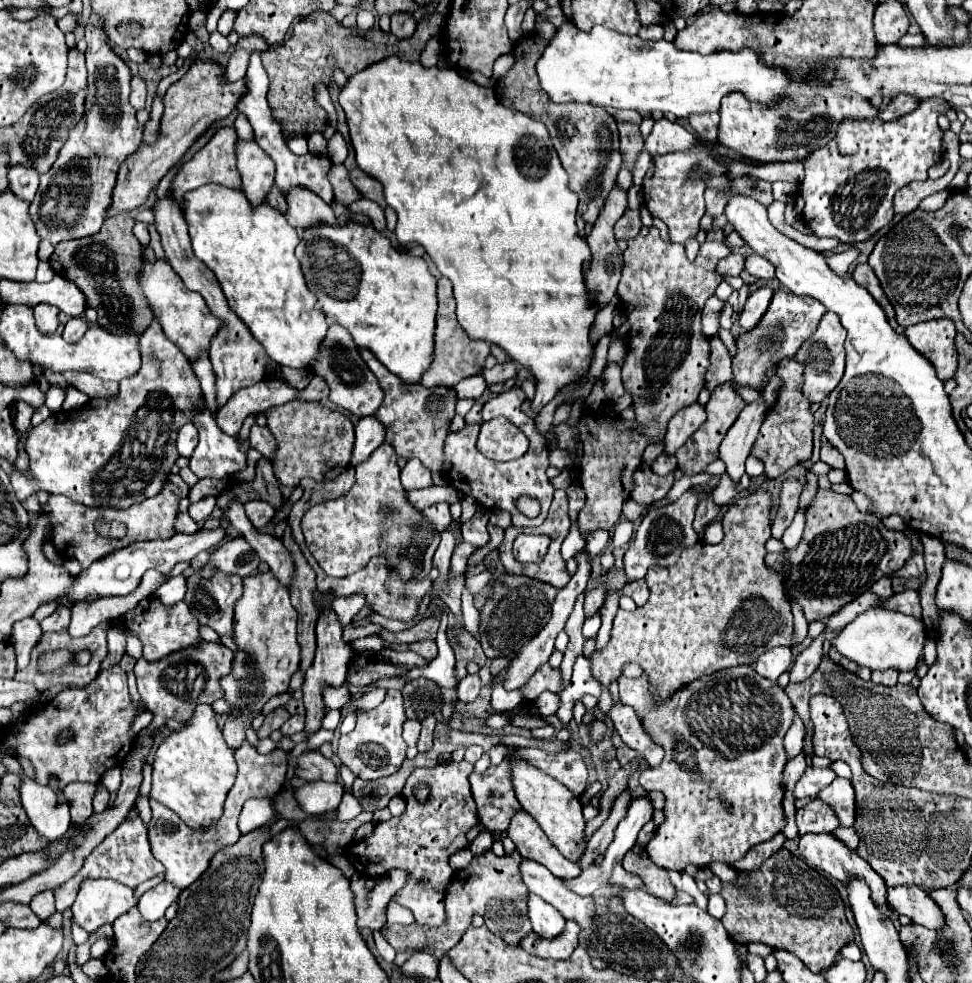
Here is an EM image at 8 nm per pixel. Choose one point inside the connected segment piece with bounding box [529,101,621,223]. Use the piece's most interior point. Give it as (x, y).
(586, 139)

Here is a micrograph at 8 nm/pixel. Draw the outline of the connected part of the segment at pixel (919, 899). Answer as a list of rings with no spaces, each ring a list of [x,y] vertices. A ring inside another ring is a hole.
[[[917,885],[887,887],[885,899],[895,913],[907,915],[913,919],[913,923],[919,923],[927,929],[941,929],[945,923],[937,903]]]

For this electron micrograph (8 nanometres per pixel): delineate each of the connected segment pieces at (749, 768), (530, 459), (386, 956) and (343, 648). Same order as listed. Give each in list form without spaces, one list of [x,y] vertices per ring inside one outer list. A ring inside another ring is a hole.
[[[741,665],[741,667],[733,667],[733,669],[725,669],[725,671],[717,671],[717,675],[707,675],[705,679],[697,679],[697,683],[691,683],[689,687],[683,687],[681,691],[677,691],[677,695],[673,695],[673,699],[669,699],[669,703],[661,703],[661,705],[655,705],[653,703],[653,697],[649,695],[649,681],[643,677],[639,679],[627,679],[627,677],[621,677],[619,679],[619,695],[621,695],[621,703],[623,705],[631,705],[637,713],[637,717],[641,719],[641,725],[645,729],[645,733],[665,749],[665,759],[663,763],[657,767],[657,769],[641,769],[641,777],[639,777],[639,783],[643,789],[647,791],[659,791],[663,793],[665,797],[665,821],[657,827],[655,831],[655,837],[647,843],[647,855],[649,859],[663,867],[663,869],[673,869],[673,871],[683,871],[689,863],[693,863],[695,867],[707,867],[711,861],[723,861],[727,865],[731,865],[733,861],[741,859],[753,845],[761,843],[761,841],[767,841],[771,839],[775,833],[779,833],[785,825],[785,815],[783,815],[783,769],[787,765],[787,753],[783,749],[783,737],[785,733],[789,731],[791,723],[793,723],[793,717],[795,717],[795,709],[789,701],[789,697],[785,695],[785,691],[777,685],[777,681],[769,681],[769,679],[763,679],[761,675],[757,675],[757,671],[749,665]]]
[[[513,387],[509,391],[503,391],[497,397],[491,397],[485,405],[483,405],[483,413],[481,413],[481,423],[493,417],[507,417],[511,419],[529,440],[529,448],[525,455],[515,459],[515,461],[507,461],[507,463],[495,463],[491,459],[487,459],[485,455],[481,455],[475,447],[477,443],[477,435],[479,435],[479,427],[481,423],[467,423],[461,431],[451,433],[445,439],[445,463],[443,463],[443,473],[449,479],[449,485],[455,487],[459,493],[463,495],[471,495],[475,497],[477,505],[489,511],[509,511],[513,525],[515,527],[537,527],[545,521],[551,499],[553,499],[553,491],[555,487],[551,485],[551,479],[547,477],[547,467],[549,467],[549,447],[547,447],[547,439],[545,435],[537,429],[535,421],[531,417],[527,417],[521,411],[521,405],[525,401],[525,393],[521,387]],[[521,495],[531,495],[535,499],[539,499],[541,503],[541,513],[535,519],[527,519],[525,515],[521,515],[515,507],[515,499]]]
[[[379,930],[373,931],[374,941],[380,956],[387,962],[393,963],[397,952],[389,945]]]
[[[331,603],[323,605],[325,613],[319,617],[319,623],[317,623],[317,653],[315,653],[315,659],[313,659],[311,667],[305,671],[305,683],[303,683],[303,703],[305,703],[305,709],[307,709],[305,733],[309,733],[309,735],[321,729],[321,719],[325,717],[323,689],[345,685],[347,663],[349,663],[349,657],[353,657],[351,645],[345,643],[343,637],[341,637],[343,627],[337,623],[337,617],[329,611],[329,607],[331,607]]]

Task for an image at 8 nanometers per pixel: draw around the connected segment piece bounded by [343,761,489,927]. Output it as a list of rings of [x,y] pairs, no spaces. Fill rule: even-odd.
[[[467,761],[461,763],[437,763],[435,767],[417,767],[403,789],[405,797],[405,813],[399,817],[391,817],[385,823],[375,825],[373,835],[351,843],[343,857],[353,863],[357,871],[367,877],[381,877],[391,869],[407,871],[407,881],[403,889],[393,895],[393,901],[411,909],[415,921],[420,925],[439,927],[445,923],[445,903],[443,895],[437,893],[437,887],[447,885],[453,869],[449,867],[449,857],[457,851],[467,849],[481,831],[489,831],[479,815],[475,801],[469,791],[469,773],[473,765]],[[419,783],[429,785],[429,799],[419,803],[413,797],[413,789]]]

